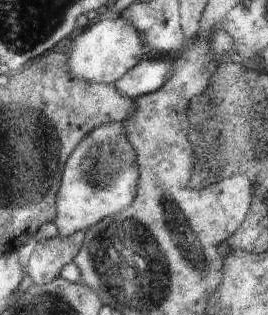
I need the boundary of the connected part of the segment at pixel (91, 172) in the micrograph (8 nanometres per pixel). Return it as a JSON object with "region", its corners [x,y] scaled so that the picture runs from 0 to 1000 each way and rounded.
{"region":[[[459,384],[384,394],[358,403],[306,444],[243,533],[239,581],[213,616],[216,746],[257,752],[291,733],[317,740],[369,698],[388,698],[466,660],[511,622],[511,521],[507,470],[481,444]]]}

